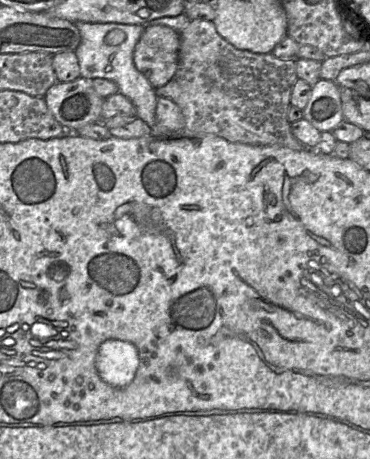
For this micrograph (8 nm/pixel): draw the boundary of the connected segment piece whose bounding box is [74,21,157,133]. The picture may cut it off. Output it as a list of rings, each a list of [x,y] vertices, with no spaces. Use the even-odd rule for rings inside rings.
[[[74,23],[80,34],[81,42],[75,50],[75,55],[79,62],[80,77],[96,79],[103,78],[115,82],[119,88],[118,93],[126,96],[135,107],[135,117],[146,122],[155,132],[155,111],[157,105],[157,95],[155,88],[149,83],[146,77],[140,73],[133,62],[133,52],[135,45],[141,37],[144,25],[120,24],[120,23]],[[112,30],[121,30],[125,34],[125,40],[115,46],[105,43],[105,36]]]

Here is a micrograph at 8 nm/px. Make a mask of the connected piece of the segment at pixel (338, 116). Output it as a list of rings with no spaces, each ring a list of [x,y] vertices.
[[[319,79],[303,111],[303,118],[320,132],[332,131],[344,121],[340,91],[333,80]]]

